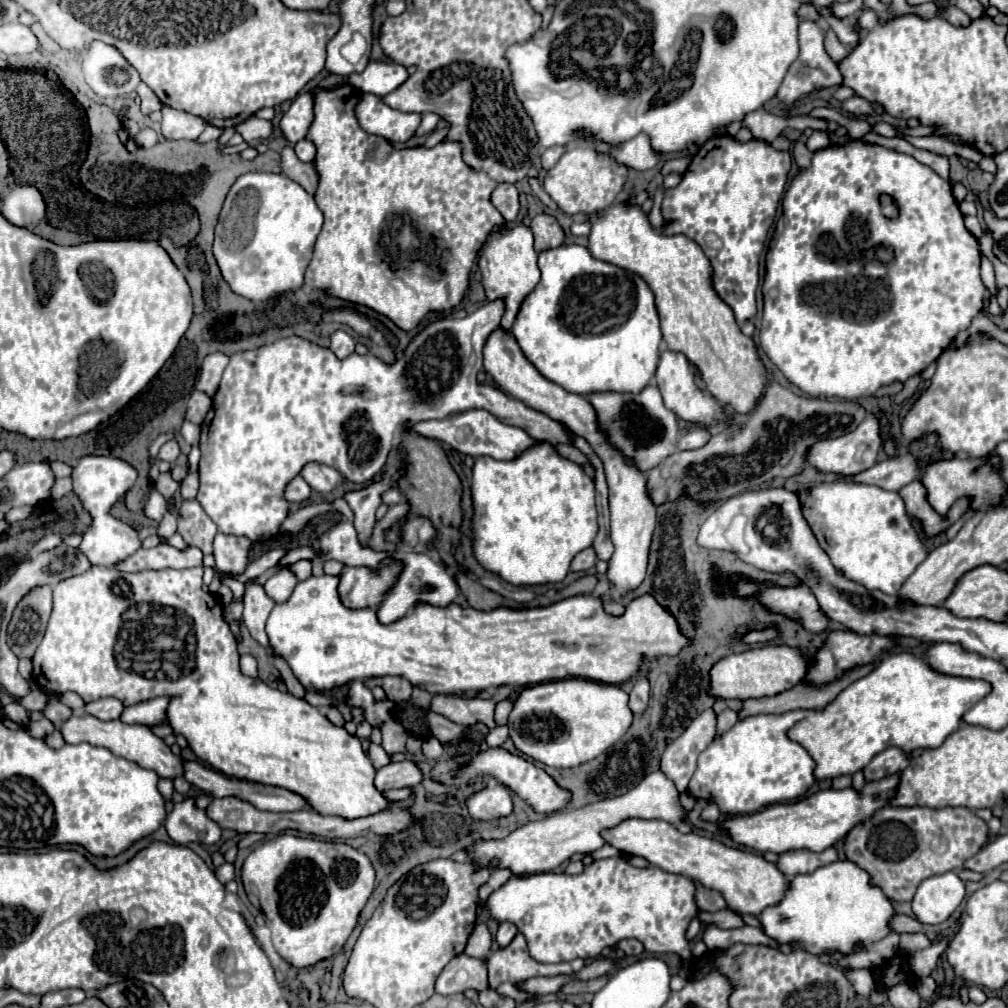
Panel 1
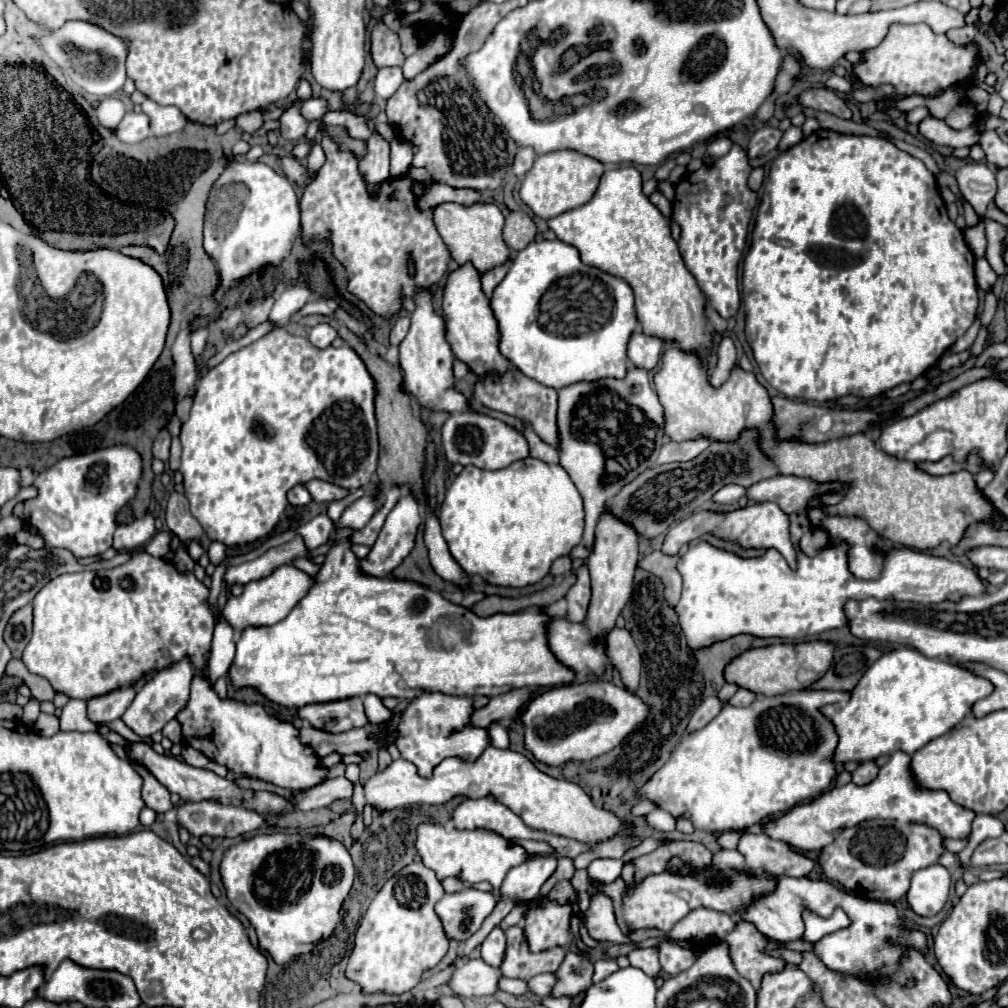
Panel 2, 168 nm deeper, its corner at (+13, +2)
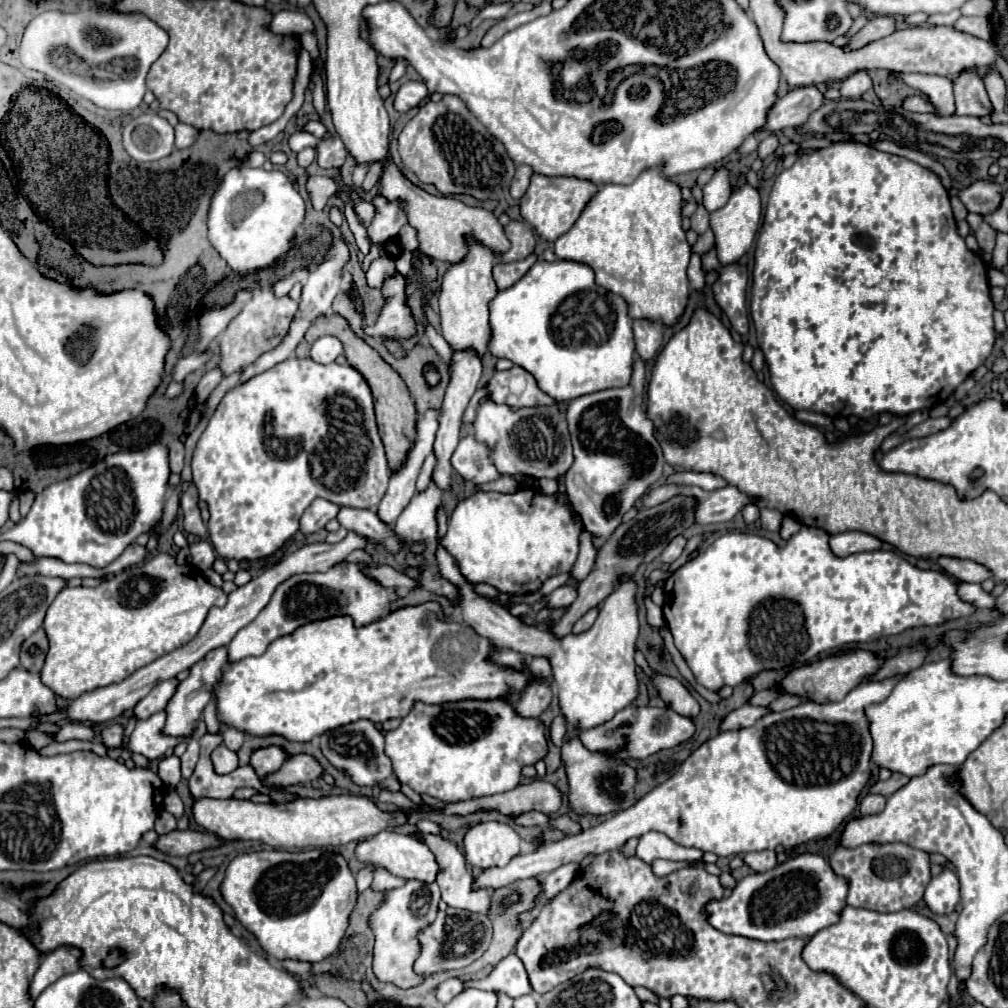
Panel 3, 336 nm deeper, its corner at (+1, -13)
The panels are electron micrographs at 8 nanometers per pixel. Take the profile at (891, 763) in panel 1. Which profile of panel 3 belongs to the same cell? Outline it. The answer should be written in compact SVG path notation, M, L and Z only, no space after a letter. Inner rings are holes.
M873 793L865 795L863 801L859 803L861 815L877 815L877 813L883 811L883 807L885 807L885 797L883 795L873 795Z

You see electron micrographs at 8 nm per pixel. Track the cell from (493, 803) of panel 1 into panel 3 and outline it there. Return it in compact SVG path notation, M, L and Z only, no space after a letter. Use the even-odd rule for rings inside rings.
M477 823L465 833L465 859L477 869L505 867L519 855L519 843L519 835L507 823Z

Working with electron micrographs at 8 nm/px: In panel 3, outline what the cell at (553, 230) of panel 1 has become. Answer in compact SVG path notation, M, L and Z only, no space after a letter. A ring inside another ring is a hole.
M509 221L503 229L505 229L507 239L511 241L511 247L509 247L509 251L499 255L501 263L519 261L519 259L525 259L527 255L533 253L533 249L535 249L535 235L533 235L533 229L527 223L523 223L523 221Z

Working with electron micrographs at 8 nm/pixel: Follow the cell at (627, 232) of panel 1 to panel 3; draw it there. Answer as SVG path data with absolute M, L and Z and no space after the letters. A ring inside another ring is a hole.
M663 167L643 171L631 185L601 185L575 225L555 241L555 255L557 259L589 265L601 287L627 301L631 319L661 319L665 325L673 325L689 297L687 265L691 247L681 227L681 203L681 187L663 175Z

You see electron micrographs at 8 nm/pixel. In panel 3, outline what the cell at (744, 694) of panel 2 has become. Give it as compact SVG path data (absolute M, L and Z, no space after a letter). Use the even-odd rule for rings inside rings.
M783 695L777 701L773 701L769 707L771 707L771 711L785 711L785 709L791 709L791 707L801 705L803 701L807 701L807 699L797 697L797 695Z

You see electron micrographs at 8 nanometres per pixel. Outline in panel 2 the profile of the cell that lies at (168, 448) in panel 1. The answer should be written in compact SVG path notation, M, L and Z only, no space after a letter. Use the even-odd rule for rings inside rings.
M161 430L153 442L153 456L167 462L169 460L169 444L171 444L171 436L167 430Z

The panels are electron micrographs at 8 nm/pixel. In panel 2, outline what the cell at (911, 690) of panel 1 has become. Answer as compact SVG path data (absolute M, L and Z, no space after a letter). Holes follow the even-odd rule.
M915 648L891 650L859 678L859 684L851 690L851 700L829 716L839 736L833 762L875 760L881 754L893 754L897 750L913 754L929 740L959 724L971 712L971 706L989 696L991 690L993 684L989 680L957 664L931 660Z

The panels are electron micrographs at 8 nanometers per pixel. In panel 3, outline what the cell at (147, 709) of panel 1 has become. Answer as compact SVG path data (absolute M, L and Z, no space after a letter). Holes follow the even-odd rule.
M217 647L213 651L209 651L199 663L195 663L191 667L191 675L189 679L179 683L177 693L173 695L173 699L169 701L169 705L165 707L167 711L167 723L165 723L165 735L173 735L173 737L187 737L191 735L195 723L201 719L203 715L203 707L207 705L207 701L211 699L211 685L215 683L215 679L219 677L219 671L229 663L227 659L227 647Z

